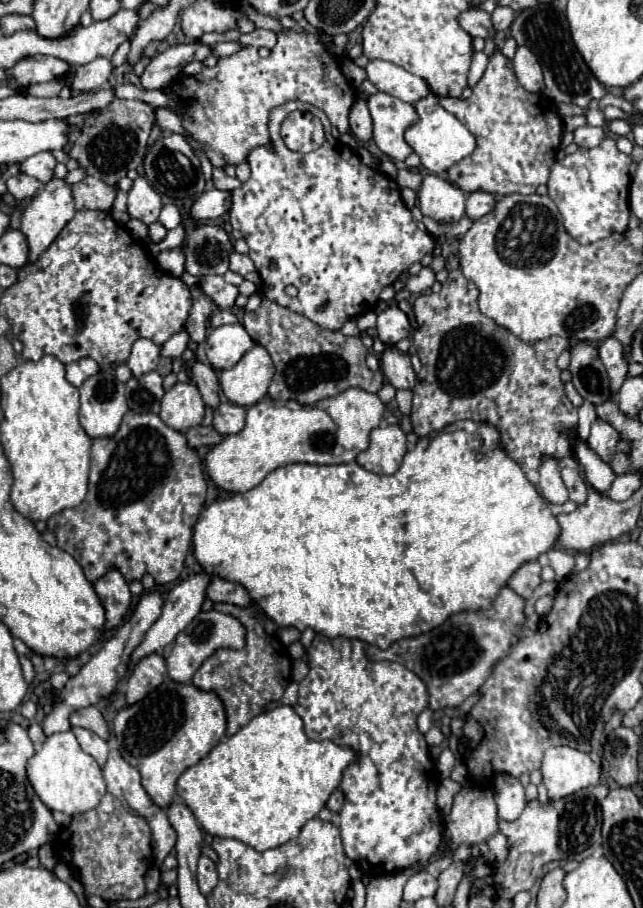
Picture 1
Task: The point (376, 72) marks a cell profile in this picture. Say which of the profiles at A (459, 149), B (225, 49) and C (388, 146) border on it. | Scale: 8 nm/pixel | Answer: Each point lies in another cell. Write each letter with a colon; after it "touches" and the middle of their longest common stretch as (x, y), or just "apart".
A: touches (422, 98)
B: apart
C: touches (398, 98)

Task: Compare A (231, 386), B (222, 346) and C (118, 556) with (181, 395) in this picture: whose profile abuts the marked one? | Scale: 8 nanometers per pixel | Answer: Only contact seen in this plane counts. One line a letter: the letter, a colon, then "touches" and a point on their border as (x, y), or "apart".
A: apart
B: apart
C: touches (167, 424)

